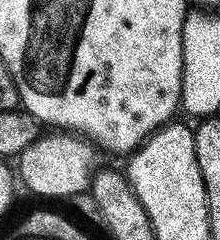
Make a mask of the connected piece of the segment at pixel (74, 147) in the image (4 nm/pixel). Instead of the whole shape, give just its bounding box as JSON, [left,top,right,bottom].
[18,132,98,198]

